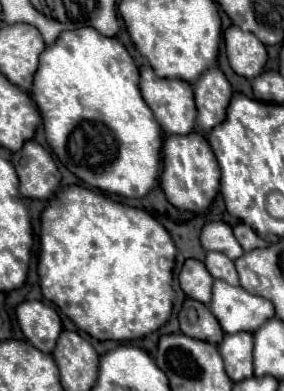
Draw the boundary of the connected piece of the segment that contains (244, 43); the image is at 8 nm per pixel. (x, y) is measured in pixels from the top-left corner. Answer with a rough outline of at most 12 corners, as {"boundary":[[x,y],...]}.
{"boundary":[[224,32],[228,62],[238,76],[254,78],[268,60],[252,32]]}

